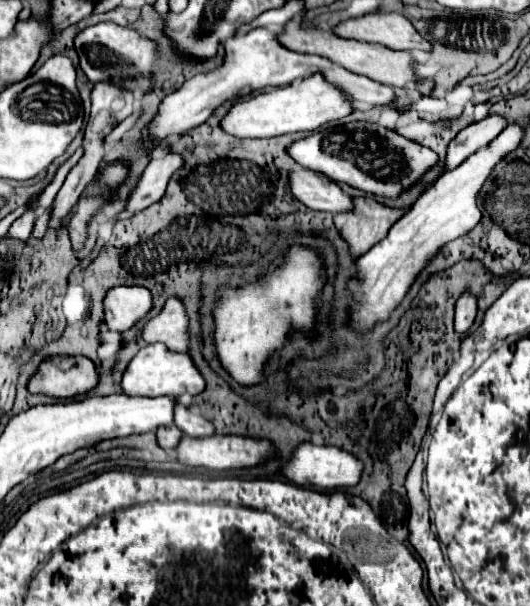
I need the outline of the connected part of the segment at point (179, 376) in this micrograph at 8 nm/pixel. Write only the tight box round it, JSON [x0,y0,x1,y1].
[121,344,205,396]

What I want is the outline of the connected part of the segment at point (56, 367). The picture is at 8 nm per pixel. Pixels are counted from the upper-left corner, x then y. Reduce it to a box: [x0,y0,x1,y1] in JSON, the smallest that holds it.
[29,356,99,398]

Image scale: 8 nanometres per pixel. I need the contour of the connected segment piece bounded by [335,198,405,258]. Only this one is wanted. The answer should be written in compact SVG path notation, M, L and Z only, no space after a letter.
M355 198L353 202L353 212L335 214L335 228L349 244L351 256L359 258L387 236L389 228L405 214L405 210L387 208L369 198Z

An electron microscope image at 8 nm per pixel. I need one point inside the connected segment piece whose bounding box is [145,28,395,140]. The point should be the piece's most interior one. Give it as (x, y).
(258, 59)

